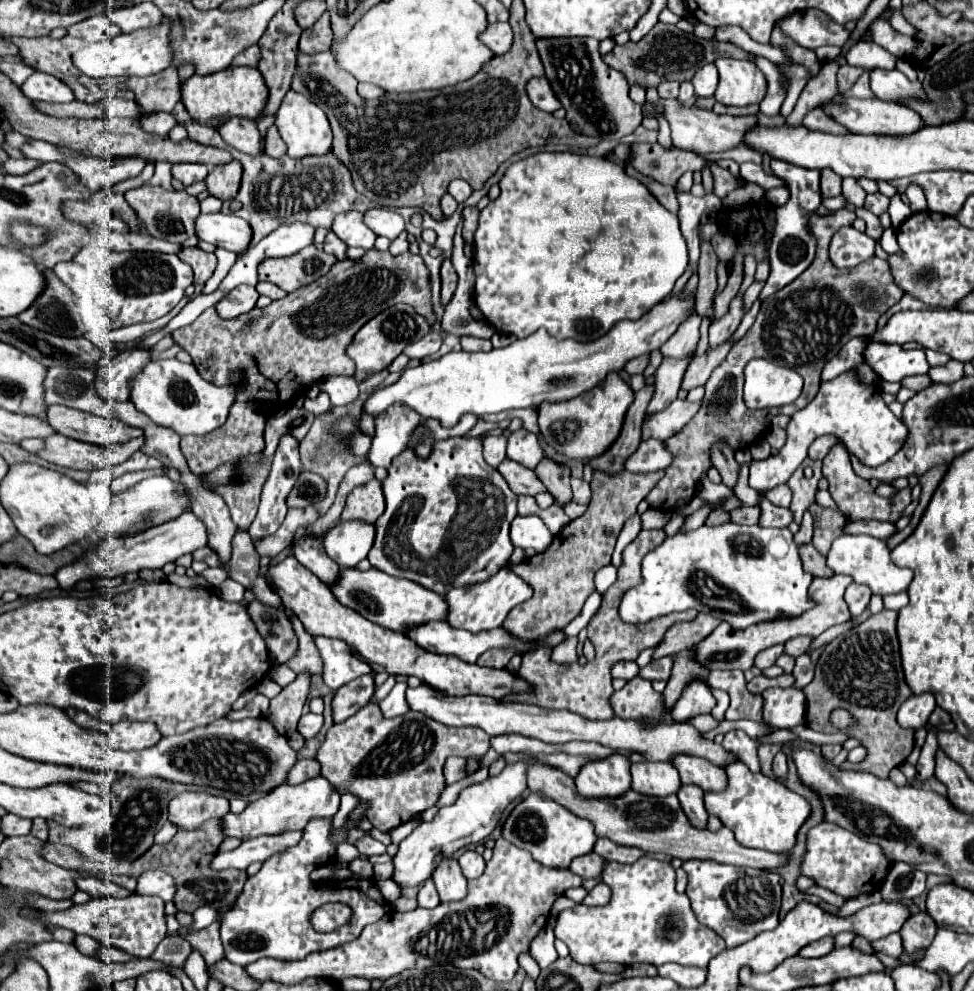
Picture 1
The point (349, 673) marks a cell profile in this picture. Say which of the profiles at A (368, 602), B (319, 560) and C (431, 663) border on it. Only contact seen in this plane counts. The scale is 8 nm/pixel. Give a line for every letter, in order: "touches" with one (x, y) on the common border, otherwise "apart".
A: apart
B: apart
C: touches (348, 647)

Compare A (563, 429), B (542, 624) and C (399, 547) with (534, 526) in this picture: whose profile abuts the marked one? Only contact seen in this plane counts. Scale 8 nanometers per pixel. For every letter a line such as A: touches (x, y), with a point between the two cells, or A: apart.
A: apart
B: touches (548, 546)
C: touches (509, 531)

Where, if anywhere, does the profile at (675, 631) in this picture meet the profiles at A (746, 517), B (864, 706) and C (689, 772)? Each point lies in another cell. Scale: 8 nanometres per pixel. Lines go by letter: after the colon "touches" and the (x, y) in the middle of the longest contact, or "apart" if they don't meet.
A: apart
B: apart
C: apart

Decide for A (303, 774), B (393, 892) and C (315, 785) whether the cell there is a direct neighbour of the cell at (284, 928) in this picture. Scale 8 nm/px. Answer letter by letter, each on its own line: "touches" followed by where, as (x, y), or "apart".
A: apart
B: touches (381, 893)
C: touches (314, 818)

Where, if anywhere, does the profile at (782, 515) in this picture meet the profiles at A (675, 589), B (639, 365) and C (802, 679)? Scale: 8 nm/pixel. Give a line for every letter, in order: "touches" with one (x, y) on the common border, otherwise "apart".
A: touches (772, 527)
B: apart
C: apart

